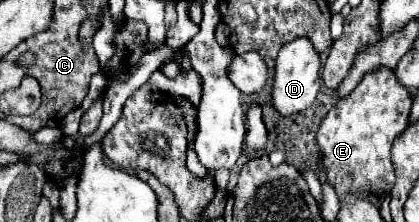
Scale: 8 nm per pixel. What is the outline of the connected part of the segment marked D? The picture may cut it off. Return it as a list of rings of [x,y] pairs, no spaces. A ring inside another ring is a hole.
[[[296,38],[280,50],[280,54],[276,58],[276,76],[274,76],[274,88],[272,88],[272,102],[274,102],[274,108],[282,116],[290,116],[290,114],[306,110],[314,104],[314,100],[320,92],[320,86],[322,86],[320,68],[322,68],[320,54],[316,52],[316,48],[310,44],[308,38]]]

